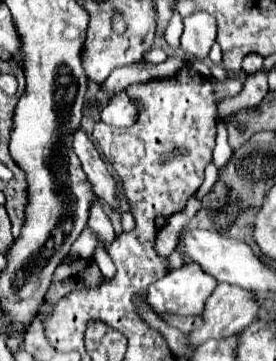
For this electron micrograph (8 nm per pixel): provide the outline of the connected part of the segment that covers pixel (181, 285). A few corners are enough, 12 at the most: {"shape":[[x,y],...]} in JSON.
{"shape":[[188,261],[148,289],[158,315],[202,315],[218,281]]}

